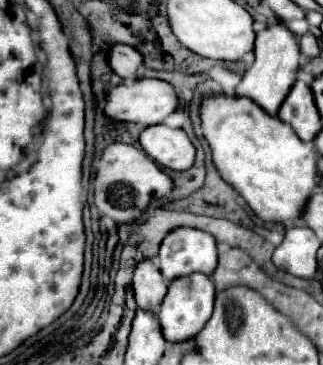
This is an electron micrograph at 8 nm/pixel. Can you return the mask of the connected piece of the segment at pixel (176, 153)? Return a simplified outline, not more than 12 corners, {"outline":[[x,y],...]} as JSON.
{"outline":[[151,125],[143,151],[163,167],[185,171],[195,147],[183,129]]}

